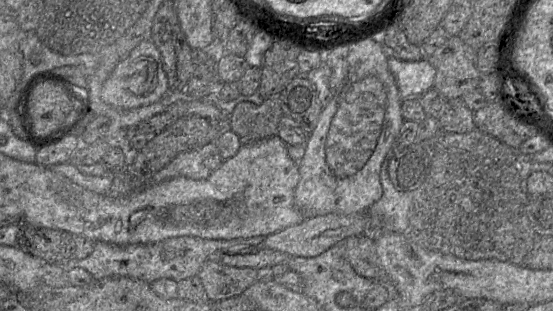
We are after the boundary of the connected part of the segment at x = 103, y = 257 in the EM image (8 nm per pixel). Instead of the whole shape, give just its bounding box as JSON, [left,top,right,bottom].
[63,236,265,283]

